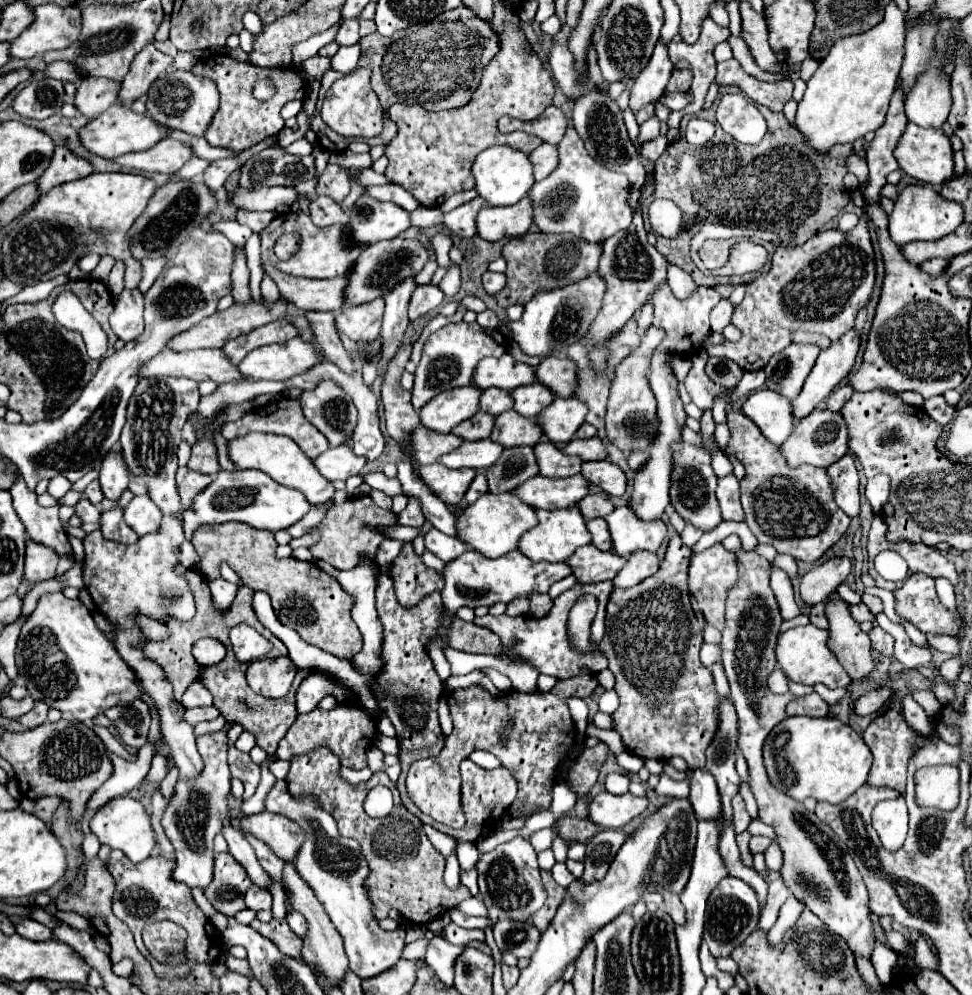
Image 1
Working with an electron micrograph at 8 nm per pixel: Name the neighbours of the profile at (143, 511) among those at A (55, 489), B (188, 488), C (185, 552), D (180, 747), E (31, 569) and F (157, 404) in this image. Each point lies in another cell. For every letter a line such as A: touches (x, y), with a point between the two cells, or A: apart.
A: apart
B: apart
C: apart
D: touches (154, 530)
E: apart
F: touches (154, 504)

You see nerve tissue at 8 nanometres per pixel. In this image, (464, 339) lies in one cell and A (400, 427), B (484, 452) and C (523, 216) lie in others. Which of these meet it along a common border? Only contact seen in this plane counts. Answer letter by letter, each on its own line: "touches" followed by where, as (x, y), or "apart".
A: touches (411, 402)
B: apart
C: apart

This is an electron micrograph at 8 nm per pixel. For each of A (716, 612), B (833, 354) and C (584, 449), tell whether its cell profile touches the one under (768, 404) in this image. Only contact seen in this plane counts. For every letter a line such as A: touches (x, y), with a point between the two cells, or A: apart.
A: apart
B: touches (792, 412)
C: apart

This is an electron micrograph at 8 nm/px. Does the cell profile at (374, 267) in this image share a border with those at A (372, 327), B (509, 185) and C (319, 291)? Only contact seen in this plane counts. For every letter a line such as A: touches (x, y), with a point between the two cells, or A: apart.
A: touches (364, 303)
B: apart
C: touches (345, 290)

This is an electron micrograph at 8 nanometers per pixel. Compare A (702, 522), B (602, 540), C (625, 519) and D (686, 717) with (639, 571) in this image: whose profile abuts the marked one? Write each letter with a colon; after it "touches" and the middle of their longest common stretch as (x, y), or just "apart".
A: apart
B: apart
C: touches (640, 550)
D: touches (641, 581)

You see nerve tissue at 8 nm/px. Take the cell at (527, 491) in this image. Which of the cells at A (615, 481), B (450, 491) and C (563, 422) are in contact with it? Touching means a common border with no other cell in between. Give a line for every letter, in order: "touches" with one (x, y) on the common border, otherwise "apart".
A: touches (585, 477)
B: apart
C: apart

